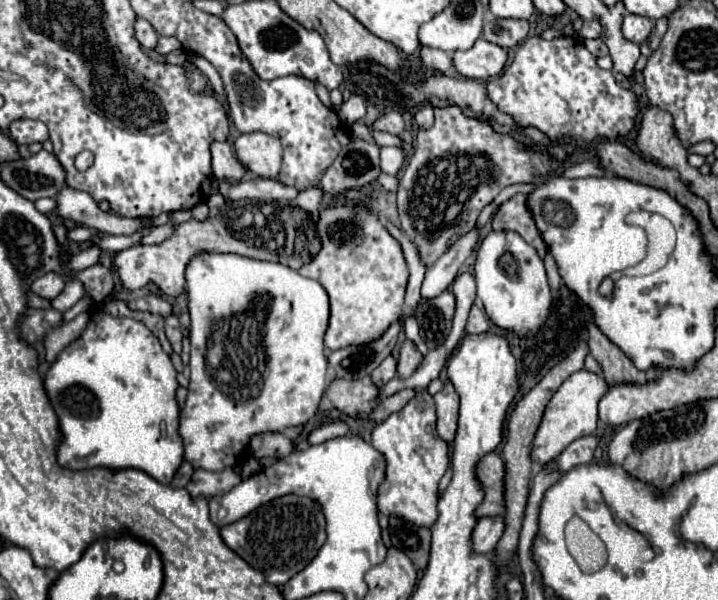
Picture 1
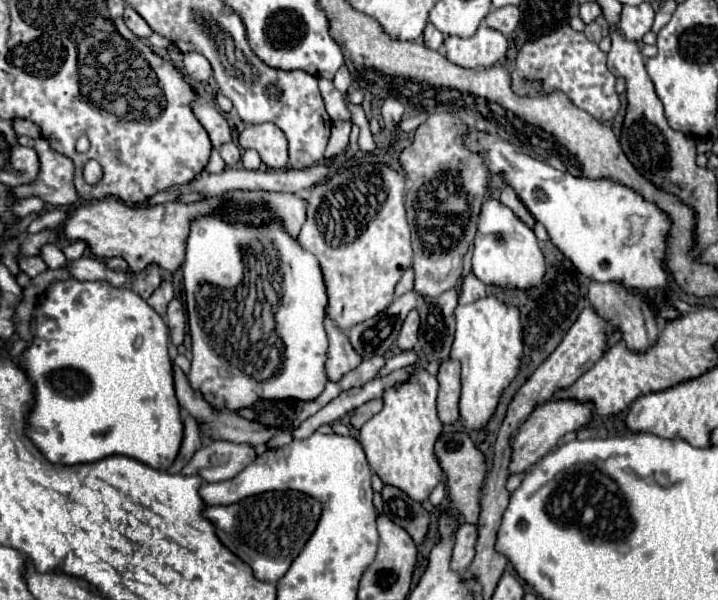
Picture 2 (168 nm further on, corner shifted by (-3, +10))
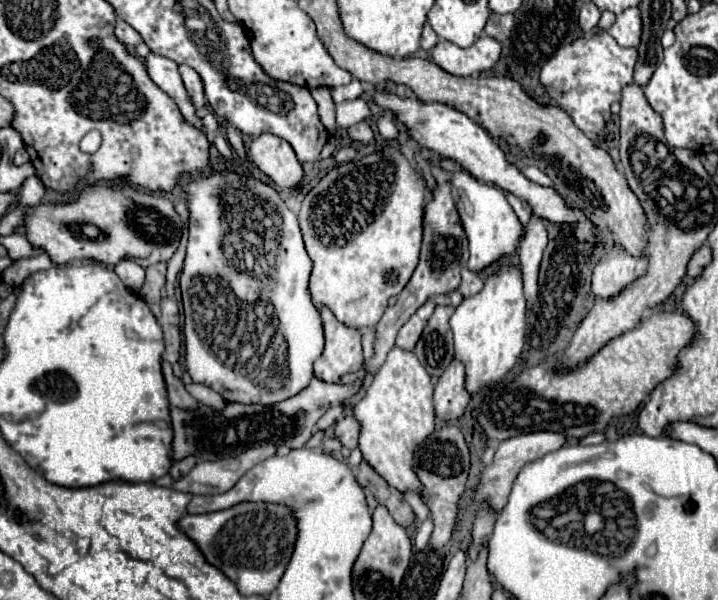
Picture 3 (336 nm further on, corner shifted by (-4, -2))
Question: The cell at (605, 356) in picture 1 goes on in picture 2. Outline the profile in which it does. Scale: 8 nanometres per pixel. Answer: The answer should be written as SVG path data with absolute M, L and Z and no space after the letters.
M590 282L588 298L590 298L590 306L596 308L598 316L604 316L604 320L612 320L612 324L618 326L616 332L620 332L622 336L620 340L624 340L628 348L636 348L636 352L644 352L644 348L652 348L656 336L660 334L660 328L654 320L654 312L644 300L640 300L636 294L632 294L618 282L606 282L606 284Z

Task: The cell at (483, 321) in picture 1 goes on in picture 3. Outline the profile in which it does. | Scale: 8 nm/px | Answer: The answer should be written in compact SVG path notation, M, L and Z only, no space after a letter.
M463 268L461 270L461 276L463 276L463 280L461 280L459 292L463 296L473 296L473 294L477 294L483 288L483 276L479 272L473 272L469 268Z

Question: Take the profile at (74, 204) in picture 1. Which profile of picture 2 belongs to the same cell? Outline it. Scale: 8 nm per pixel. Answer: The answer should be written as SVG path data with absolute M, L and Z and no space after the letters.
M38 138L34 144L40 156L40 178L30 186L10 188L16 198L40 196L44 202L52 206L74 206L78 202L74 180L74 164L72 158L52 152L50 144L44 138Z

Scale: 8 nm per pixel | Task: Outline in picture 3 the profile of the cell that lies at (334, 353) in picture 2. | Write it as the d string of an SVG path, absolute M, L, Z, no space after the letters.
M319 306L325 328L325 350L315 362L315 376L323 382L337 382L343 374L357 372L363 362L361 332L341 324L329 308Z

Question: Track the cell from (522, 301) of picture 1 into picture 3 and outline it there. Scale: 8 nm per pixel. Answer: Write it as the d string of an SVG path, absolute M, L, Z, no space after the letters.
M443 158L439 166L451 174L449 182L451 182L453 200L455 200L461 224L463 224L467 240L469 240L469 262L467 262L469 270L479 272L485 266L489 266L491 262L499 260L501 256L513 254L519 248L519 240L523 236L523 226L521 226L519 218L515 216L513 208L509 206L505 192L493 184L485 184L485 182L477 180L471 172L463 170L455 160Z

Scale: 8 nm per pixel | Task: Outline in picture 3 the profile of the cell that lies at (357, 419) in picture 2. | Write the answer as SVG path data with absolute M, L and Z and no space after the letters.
M345 414L345 416L339 418L337 424L335 424L335 436L339 438L339 442L341 442L345 448L349 448L349 450L357 448L359 422L357 422L351 414Z

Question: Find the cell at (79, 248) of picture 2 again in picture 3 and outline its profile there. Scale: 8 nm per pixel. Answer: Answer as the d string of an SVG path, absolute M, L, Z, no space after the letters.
M39 254L39 256L31 256L31 258L19 258L15 260L7 270L5 270L5 284L9 286L19 286L31 272L39 272L39 270L47 270L55 266L49 256Z

